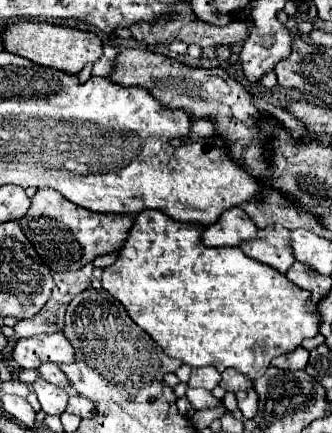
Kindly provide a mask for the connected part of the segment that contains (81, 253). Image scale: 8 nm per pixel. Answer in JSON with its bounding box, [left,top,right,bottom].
[19,188,133,272]

